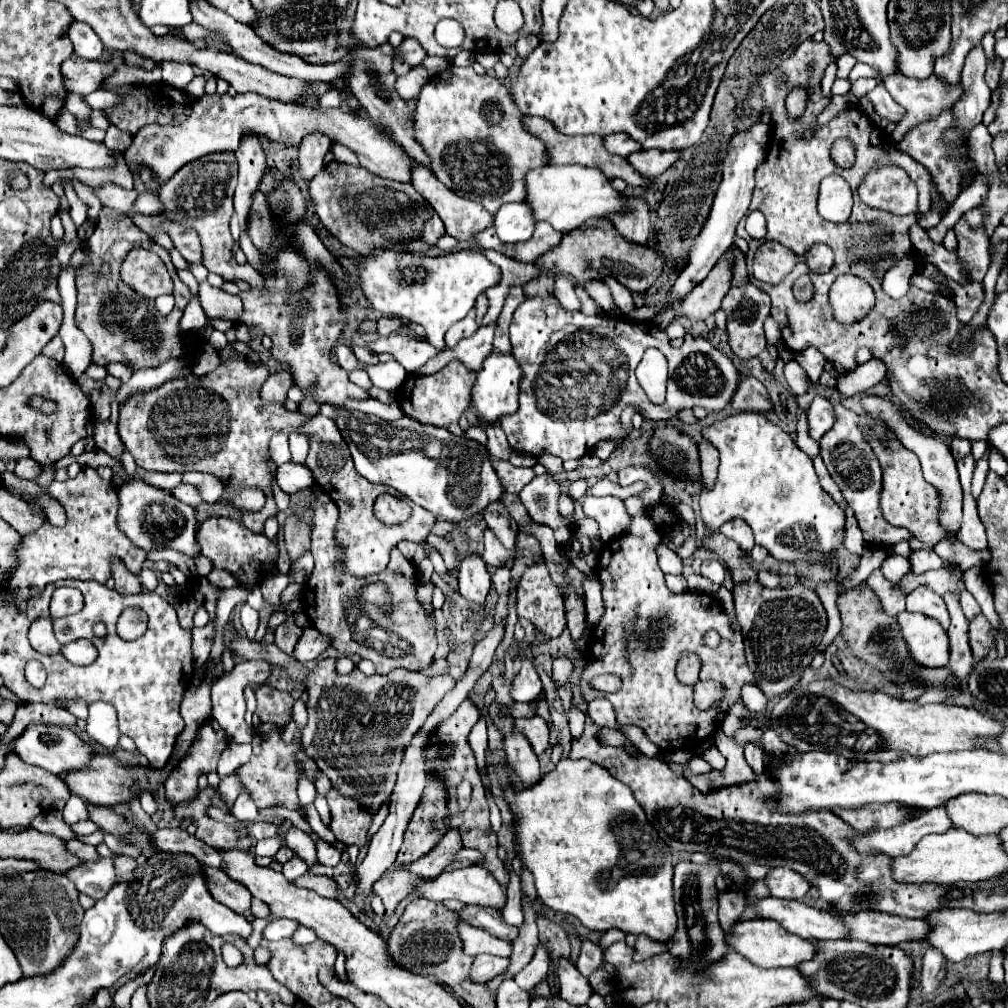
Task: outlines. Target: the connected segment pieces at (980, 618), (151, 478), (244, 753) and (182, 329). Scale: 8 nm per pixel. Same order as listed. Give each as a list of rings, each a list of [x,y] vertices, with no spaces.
[[[979,613],[971,623],[969,623],[969,645],[973,649],[973,657],[981,659],[985,657],[985,653],[989,653],[993,649],[993,627],[989,625],[987,617],[983,613]]]
[[[143,471],[143,479],[155,487],[161,487],[161,489],[175,489],[175,485],[181,483],[181,475],[179,473],[153,473],[153,471]]]
[[[229,743],[227,749],[223,751],[223,759],[219,761],[219,767],[217,767],[219,777],[225,777],[231,771],[245,765],[249,761],[249,757],[251,757],[251,745],[249,743]]]
[[[195,295],[189,305],[185,307],[185,313],[179,321],[179,333],[195,333],[199,327],[203,327],[207,323],[207,315],[199,303],[199,297]]]

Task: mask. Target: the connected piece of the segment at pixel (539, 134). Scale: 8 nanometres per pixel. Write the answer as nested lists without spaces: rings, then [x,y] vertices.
[[[523,117],[523,125],[525,129],[535,135],[537,139],[541,139],[545,143],[545,155],[547,155],[547,165],[585,165],[585,167],[597,167],[599,171],[603,171],[609,179],[613,177],[621,177],[627,185],[635,185],[635,187],[645,187],[651,181],[639,177],[639,173],[635,173],[635,169],[631,169],[631,165],[627,165],[627,159],[623,157],[615,157],[611,153],[607,153],[603,149],[603,137],[599,135],[579,135],[579,137],[569,137],[559,133],[551,123],[547,123],[547,119],[541,117]]]

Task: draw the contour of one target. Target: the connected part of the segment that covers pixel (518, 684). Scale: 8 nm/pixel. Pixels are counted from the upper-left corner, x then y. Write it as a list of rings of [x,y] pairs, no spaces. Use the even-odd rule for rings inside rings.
[[[523,661],[519,675],[515,675],[511,683],[511,697],[515,701],[533,701],[535,697],[541,695],[541,691],[543,687],[541,687],[539,673],[535,671],[531,661]]]

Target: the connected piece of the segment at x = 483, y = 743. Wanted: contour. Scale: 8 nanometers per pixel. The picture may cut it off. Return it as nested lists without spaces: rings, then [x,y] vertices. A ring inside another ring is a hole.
[[[484,716],[476,723],[469,734],[469,744],[476,757],[478,772],[482,779],[487,774],[485,765],[485,752],[488,748],[487,725]]]

